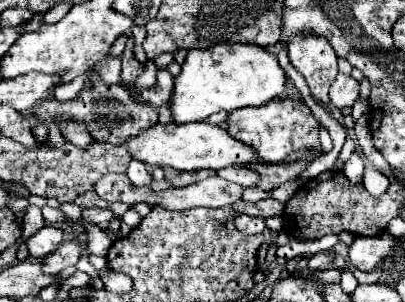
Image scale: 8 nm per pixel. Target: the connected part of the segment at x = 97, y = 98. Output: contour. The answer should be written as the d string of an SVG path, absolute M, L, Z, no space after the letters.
M89 75L89 79L95 85L91 91L81 91L75 99L65 101L65 103L59 103L57 99L47 99L39 107L33 109L33 115L41 121L53 117L55 123L59 119L73 117L87 125L87 129L95 141L105 141L105 143L113 143L113 145L123 145L125 139L133 139L133 135L139 135L141 131L153 127L159 121L157 111L147 103L137 103L137 99L129 91L125 91L125 87L121 83L105 85L97 75Z

